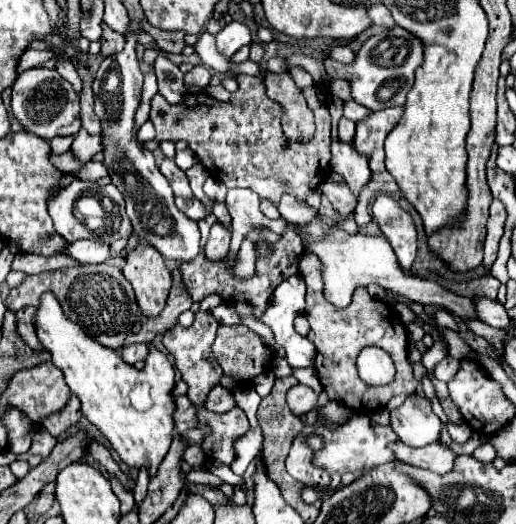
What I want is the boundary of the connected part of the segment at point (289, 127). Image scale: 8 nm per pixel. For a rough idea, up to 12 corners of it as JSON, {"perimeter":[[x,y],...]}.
{"perimeter":[[266,71],[266,95],[284,107],[294,141],[314,135],[314,115],[288,73]]}

